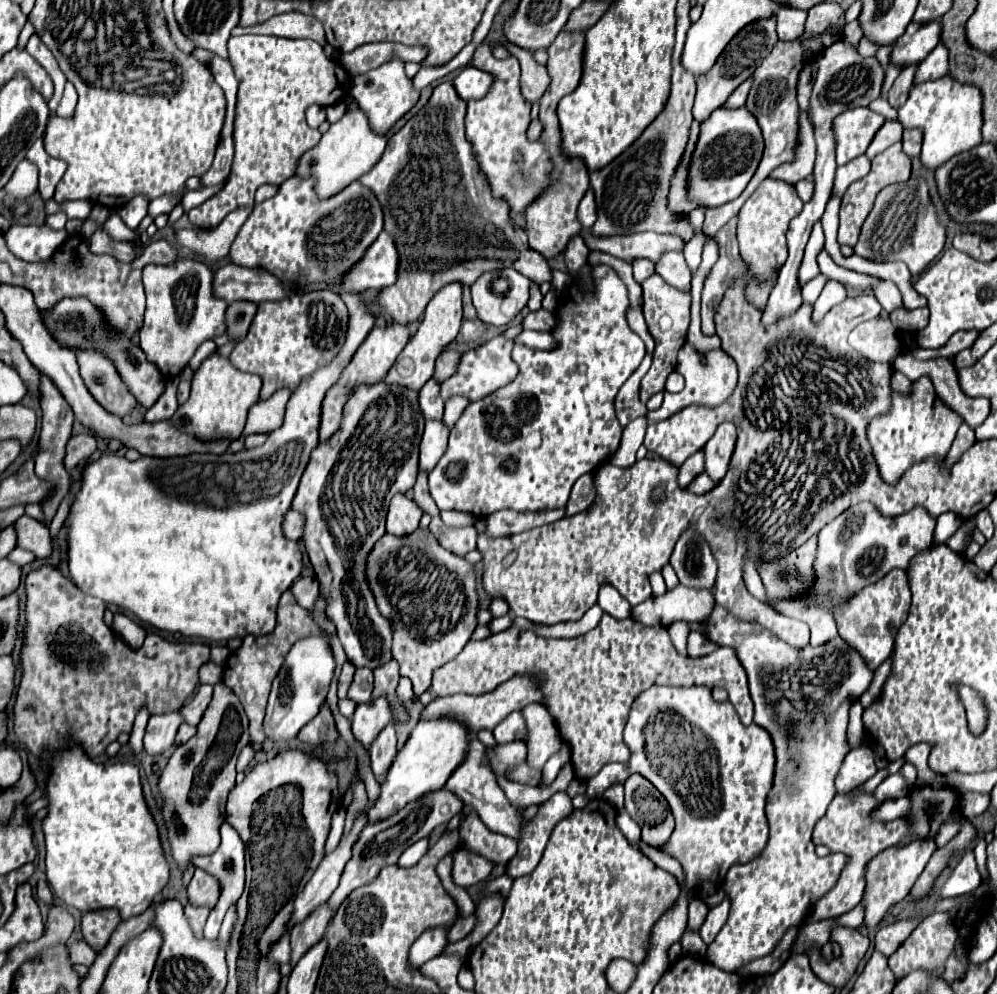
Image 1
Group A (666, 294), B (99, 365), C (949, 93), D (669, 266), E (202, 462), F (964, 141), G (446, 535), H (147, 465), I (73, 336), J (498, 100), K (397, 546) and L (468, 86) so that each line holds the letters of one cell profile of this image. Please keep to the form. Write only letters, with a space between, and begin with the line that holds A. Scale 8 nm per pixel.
A
B
C F
D
E H
G
I
J
K
L

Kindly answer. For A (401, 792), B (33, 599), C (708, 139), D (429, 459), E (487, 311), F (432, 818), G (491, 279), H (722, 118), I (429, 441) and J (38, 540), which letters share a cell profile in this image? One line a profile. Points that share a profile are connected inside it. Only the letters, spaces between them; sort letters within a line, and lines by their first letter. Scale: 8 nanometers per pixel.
A
B
C H
D I
E G
F
J

